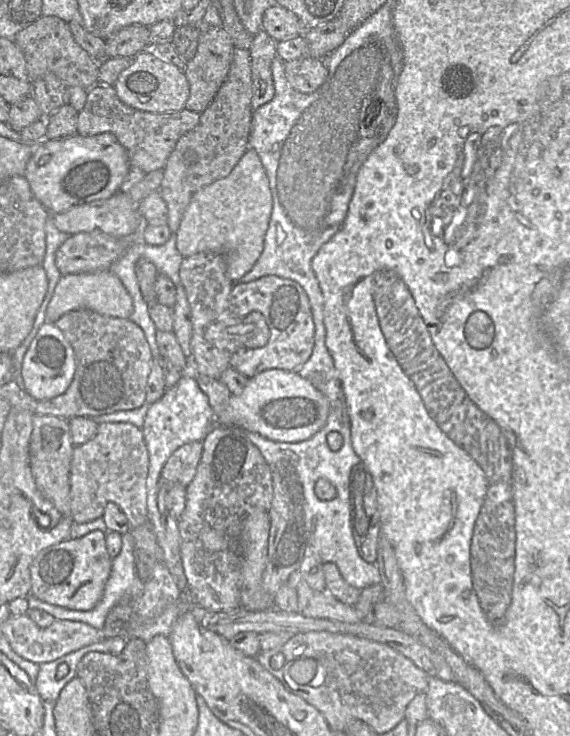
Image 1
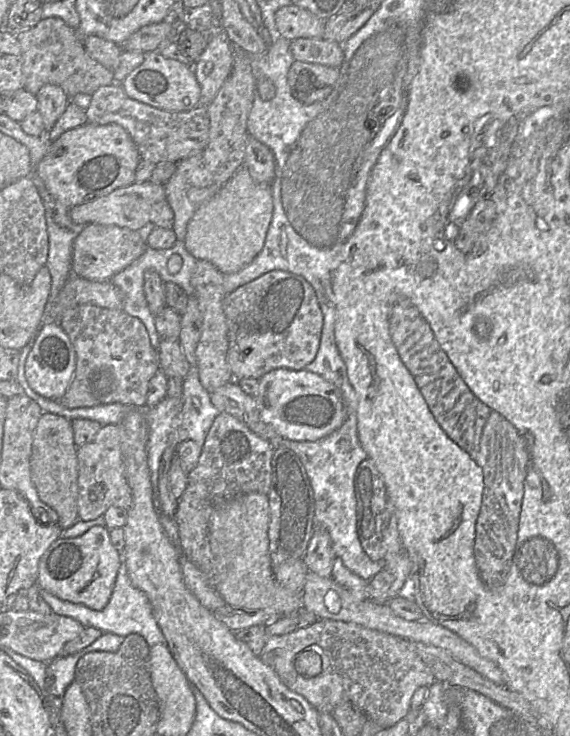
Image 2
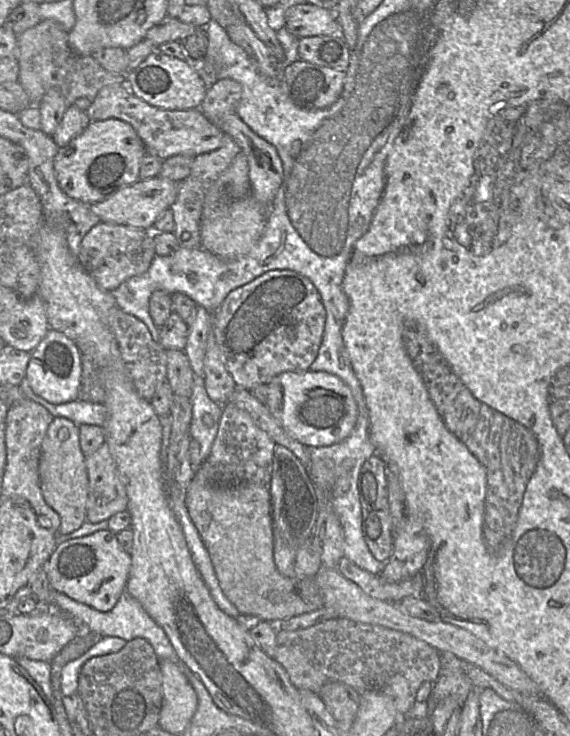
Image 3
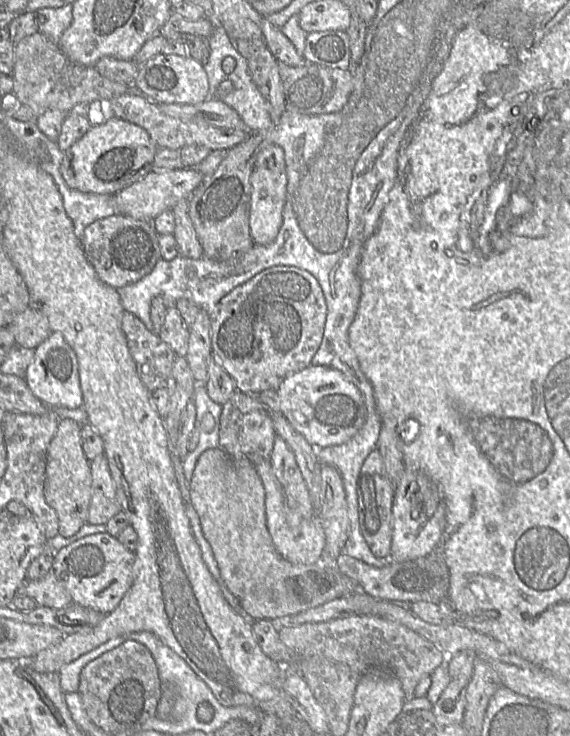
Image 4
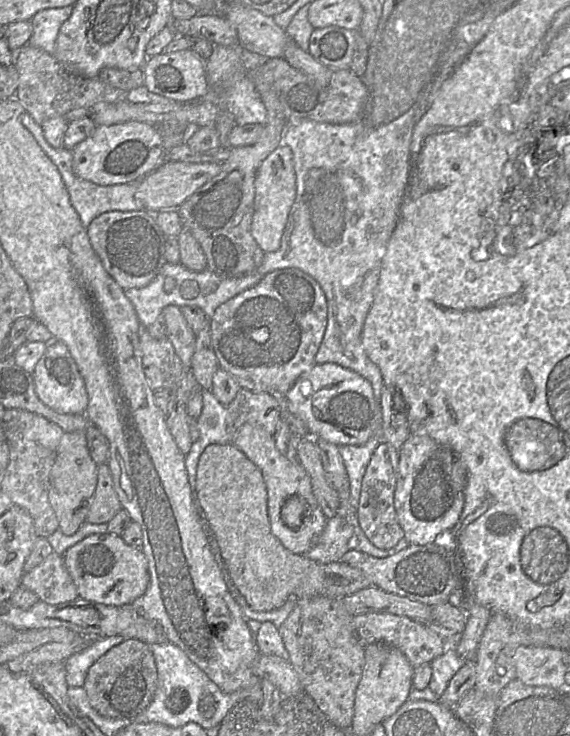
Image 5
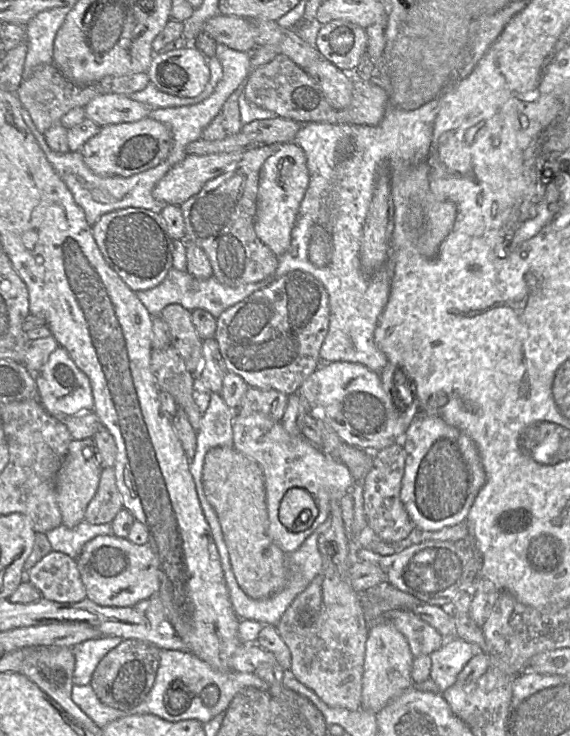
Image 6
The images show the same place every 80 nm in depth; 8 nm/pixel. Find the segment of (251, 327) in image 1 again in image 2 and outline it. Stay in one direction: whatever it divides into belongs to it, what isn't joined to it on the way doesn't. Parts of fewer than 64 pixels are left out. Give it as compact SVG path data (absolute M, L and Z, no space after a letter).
M198 260L190 278L194 289L193 297L197 300L203 321L201 336L195 351L197 362L194 370L198 374L202 386L209 393L234 379L226 359L228 339L227 322L223 310L223 300L226 296L223 277L224 274L211 262Z

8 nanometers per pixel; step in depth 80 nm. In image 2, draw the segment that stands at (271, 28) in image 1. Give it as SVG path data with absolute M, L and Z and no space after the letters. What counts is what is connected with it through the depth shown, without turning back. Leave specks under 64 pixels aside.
M291 4L276 11L275 24L277 34L288 40L322 38L325 20Z

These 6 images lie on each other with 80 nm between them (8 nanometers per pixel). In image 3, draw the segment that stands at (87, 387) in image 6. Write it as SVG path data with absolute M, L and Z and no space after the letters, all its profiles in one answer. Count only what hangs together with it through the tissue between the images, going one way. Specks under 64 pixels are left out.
M50 328L46 336L31 352L26 379L39 397L52 404L78 400L81 378L81 354L76 344L62 332Z

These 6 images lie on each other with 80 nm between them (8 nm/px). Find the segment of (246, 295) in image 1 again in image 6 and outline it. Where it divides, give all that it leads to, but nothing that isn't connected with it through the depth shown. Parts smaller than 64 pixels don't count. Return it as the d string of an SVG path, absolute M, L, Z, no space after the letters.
M291 271L270 285L226 309L216 320L215 340L228 372L240 376L250 388L277 390L290 396L321 365L320 349L329 329L329 296L312 275Z

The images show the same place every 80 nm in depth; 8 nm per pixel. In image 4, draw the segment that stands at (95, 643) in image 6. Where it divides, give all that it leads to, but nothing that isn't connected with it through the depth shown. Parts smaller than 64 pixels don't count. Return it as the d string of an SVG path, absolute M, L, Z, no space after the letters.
M117 637L111 639L94 650L82 655L75 661L63 666L60 670L60 687L64 693L77 692L80 685L80 675L83 668L94 659L102 656L104 653L113 650L122 645L127 639Z

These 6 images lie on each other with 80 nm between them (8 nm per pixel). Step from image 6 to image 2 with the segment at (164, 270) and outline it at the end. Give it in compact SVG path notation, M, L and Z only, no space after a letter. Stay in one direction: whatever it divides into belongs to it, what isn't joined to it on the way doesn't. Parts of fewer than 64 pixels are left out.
M85 225L73 242L71 275L92 281L110 280L137 260L147 247L144 232L115 225Z

